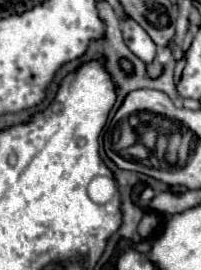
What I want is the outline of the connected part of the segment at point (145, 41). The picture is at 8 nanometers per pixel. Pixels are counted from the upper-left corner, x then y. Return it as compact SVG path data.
M126 19L124 29L122 29L122 35L124 35L124 41L126 41L128 49L136 57L140 57L146 65L150 65L154 61L154 57L156 57L156 45L148 37L148 33L140 25L136 25L136 21Z

